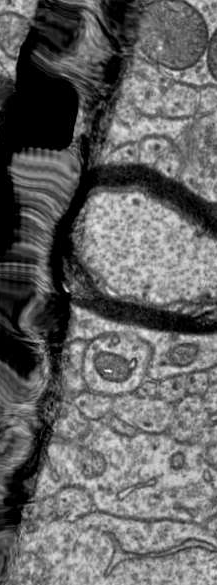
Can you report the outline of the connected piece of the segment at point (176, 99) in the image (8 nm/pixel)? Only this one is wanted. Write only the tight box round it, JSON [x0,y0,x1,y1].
[160,83,198,119]

